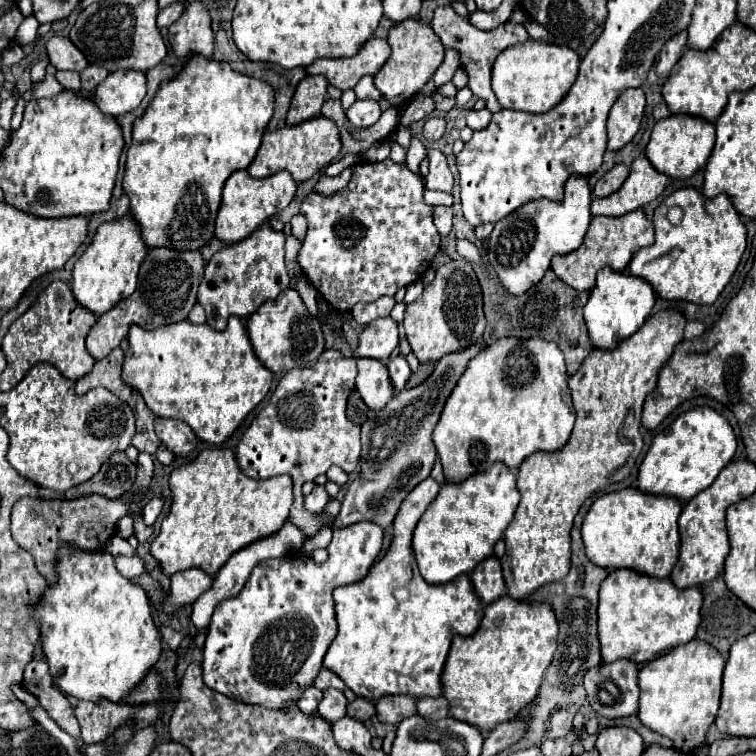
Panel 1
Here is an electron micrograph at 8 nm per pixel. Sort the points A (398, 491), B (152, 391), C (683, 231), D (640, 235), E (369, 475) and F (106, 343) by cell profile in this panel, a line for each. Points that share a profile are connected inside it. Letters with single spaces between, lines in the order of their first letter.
A E
B
C
D
F

